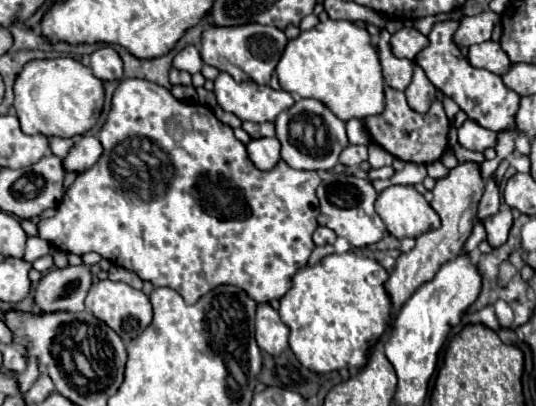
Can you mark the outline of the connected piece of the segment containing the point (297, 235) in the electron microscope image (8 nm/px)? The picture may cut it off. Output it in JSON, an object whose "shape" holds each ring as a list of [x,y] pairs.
{"shape":[[[123,81],[119,85],[119,89],[113,95],[113,105],[107,115],[107,121],[101,127],[99,141],[103,145],[99,161],[83,175],[77,175],[75,183],[63,195],[63,201],[59,203],[55,217],[39,223],[41,239],[49,241],[53,247],[65,253],[85,255],[89,251],[95,251],[101,257],[109,259],[113,265],[137,273],[143,281],[151,281],[153,287],[175,289],[187,303],[197,303],[205,293],[209,293],[219,285],[235,285],[243,289],[255,303],[269,303],[271,299],[281,299],[293,287],[295,273],[307,265],[307,259],[315,247],[311,235],[317,229],[319,215],[319,199],[315,189],[319,187],[321,177],[317,175],[317,171],[297,171],[289,167],[285,161],[279,161],[279,165],[271,171],[259,171],[247,157],[245,145],[233,135],[233,129],[221,123],[209,107],[179,101],[171,95],[169,89],[161,89],[161,85],[153,85],[151,81]]]}

